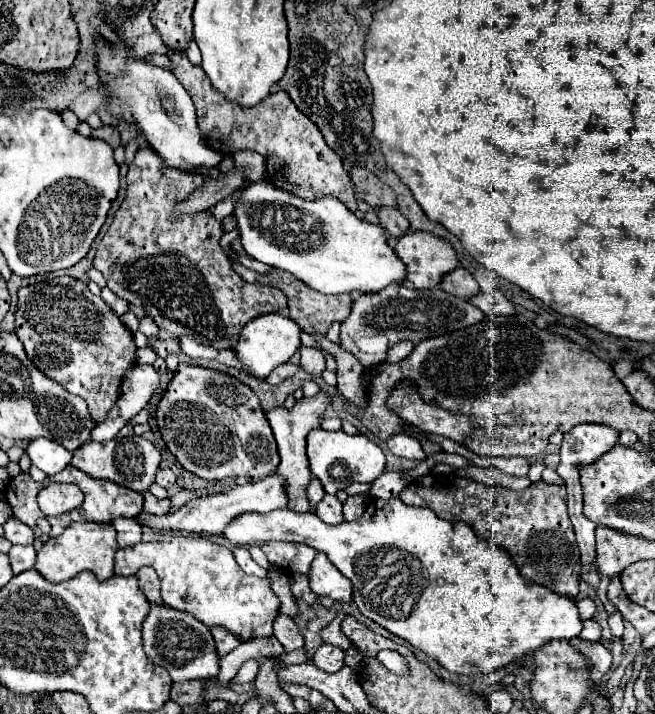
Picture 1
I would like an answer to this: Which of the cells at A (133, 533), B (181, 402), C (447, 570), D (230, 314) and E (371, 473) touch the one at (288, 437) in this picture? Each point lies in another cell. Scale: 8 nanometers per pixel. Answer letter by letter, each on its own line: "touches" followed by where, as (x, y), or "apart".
A: apart
B: touches (274, 439)
C: touches (296, 510)
D: apart
E: touches (306, 450)

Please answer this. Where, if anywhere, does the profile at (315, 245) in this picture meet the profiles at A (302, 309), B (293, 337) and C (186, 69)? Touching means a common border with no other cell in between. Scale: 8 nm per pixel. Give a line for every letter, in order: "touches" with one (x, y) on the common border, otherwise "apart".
A: touches (308, 284)
B: apart
C: touches (310, 200)

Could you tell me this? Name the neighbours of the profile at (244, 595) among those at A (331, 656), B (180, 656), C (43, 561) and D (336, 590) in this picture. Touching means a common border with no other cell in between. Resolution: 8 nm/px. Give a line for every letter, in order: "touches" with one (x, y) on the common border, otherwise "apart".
A: apart
B: touches (187, 612)
C: touches (113, 561)
D: apart

